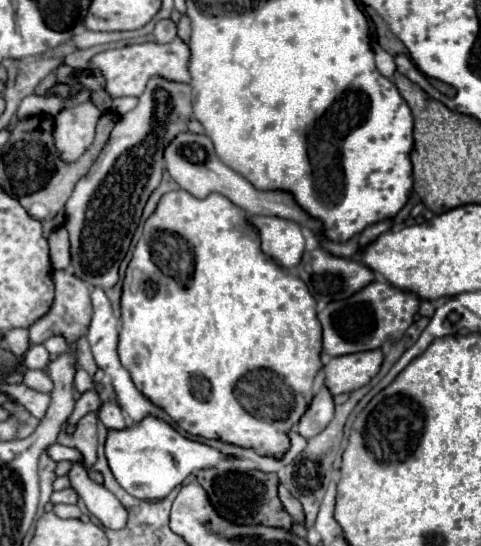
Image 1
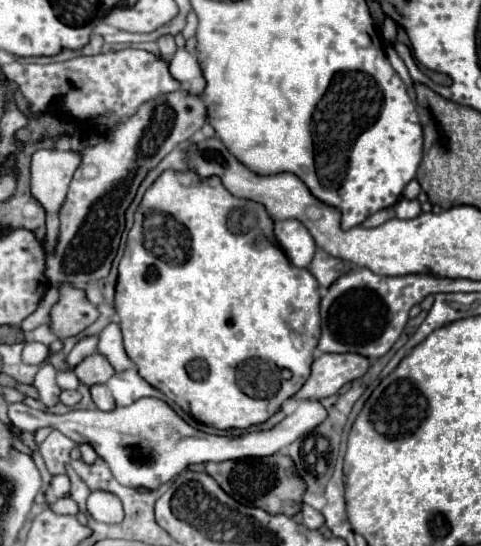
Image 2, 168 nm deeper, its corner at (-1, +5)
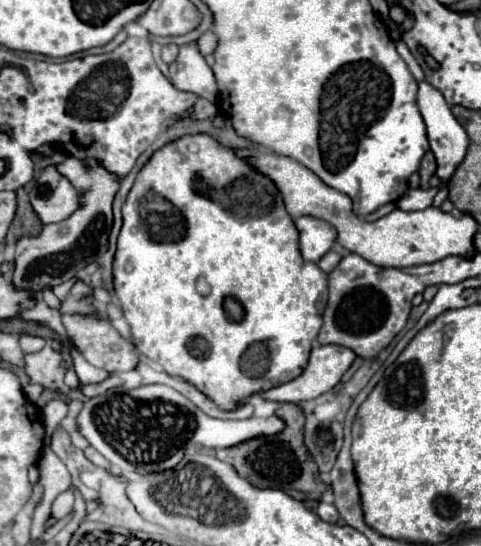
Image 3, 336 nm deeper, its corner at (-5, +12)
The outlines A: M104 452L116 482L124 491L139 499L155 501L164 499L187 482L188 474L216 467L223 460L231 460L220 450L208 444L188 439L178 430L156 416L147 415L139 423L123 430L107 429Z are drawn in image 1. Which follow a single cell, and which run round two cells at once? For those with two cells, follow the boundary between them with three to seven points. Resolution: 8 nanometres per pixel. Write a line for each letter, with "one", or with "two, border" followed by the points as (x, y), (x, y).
A: one

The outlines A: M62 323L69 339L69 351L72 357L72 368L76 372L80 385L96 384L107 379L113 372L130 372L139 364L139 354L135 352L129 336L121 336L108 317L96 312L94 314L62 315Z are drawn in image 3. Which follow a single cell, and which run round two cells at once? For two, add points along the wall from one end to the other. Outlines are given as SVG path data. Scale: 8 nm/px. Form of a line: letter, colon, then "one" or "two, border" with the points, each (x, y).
A: two, border (70, 346), (73, 346), (90, 363), (109, 373)

